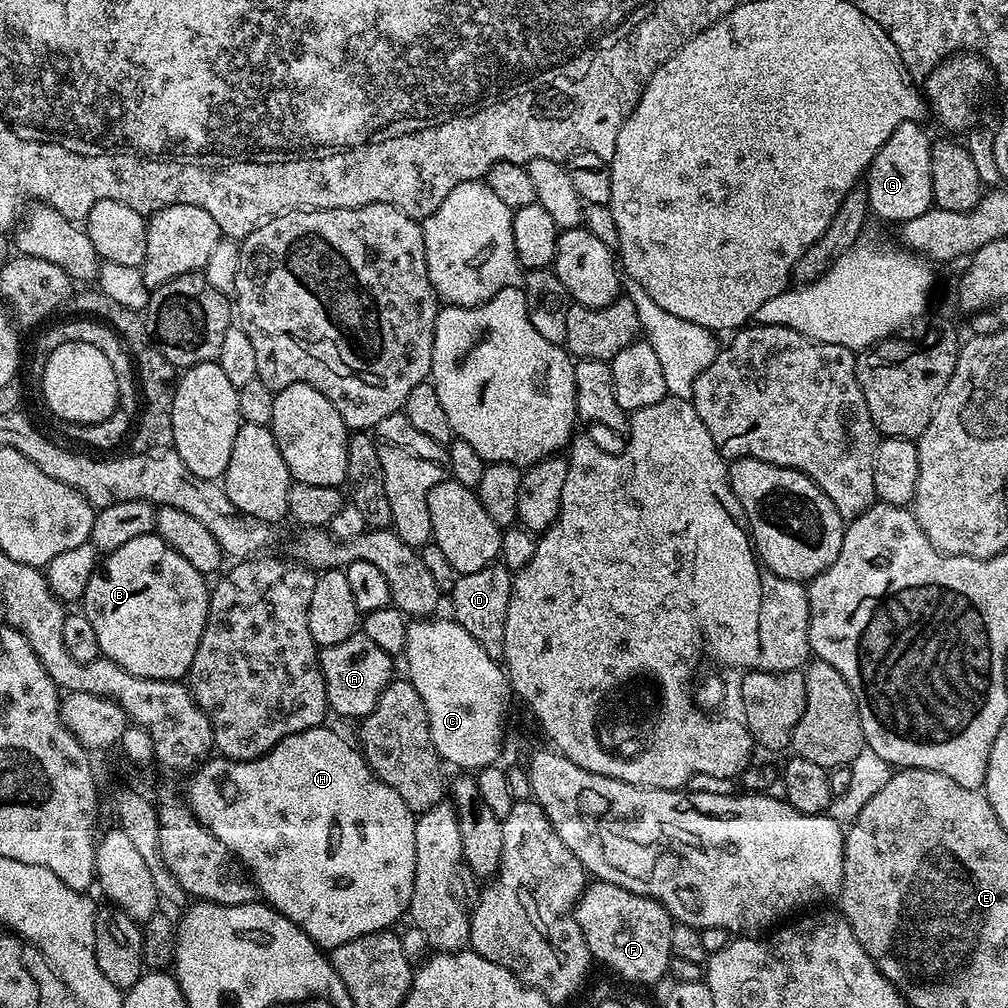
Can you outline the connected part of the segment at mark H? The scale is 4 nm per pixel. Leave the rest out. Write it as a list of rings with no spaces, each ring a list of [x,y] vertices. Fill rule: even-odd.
[[[328,726],[311,728],[288,736],[282,742],[275,744],[265,756],[259,756],[253,760],[209,758],[188,778],[186,803],[188,809],[198,818],[198,822],[202,822],[202,826],[206,826],[206,830],[214,834],[214,838],[218,838],[218,842],[222,842],[222,846],[226,846],[229,853],[247,868],[248,875],[256,883],[257,893],[263,897],[268,907],[276,909],[290,922],[294,922],[294,926],[302,929],[321,950],[331,950],[354,938],[362,938],[366,934],[391,929],[392,923],[403,912],[405,915],[411,909],[414,894],[414,862],[416,861],[414,850],[416,816],[408,809],[406,802],[402,802],[402,798],[398,798],[398,794],[390,790],[390,786],[386,786],[386,782],[379,780],[370,771],[364,760],[364,753],[359,747],[353,741],[351,744],[350,741],[343,740],[338,733],[331,732]]]

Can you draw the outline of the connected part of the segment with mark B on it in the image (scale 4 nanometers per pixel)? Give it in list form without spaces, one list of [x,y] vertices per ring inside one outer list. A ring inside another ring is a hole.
[[[149,534],[147,536],[139,536],[126,542],[126,546],[118,546],[118,550],[107,553],[97,563],[94,574],[90,578],[90,582],[84,591],[82,601],[82,611],[86,618],[90,618],[90,626],[94,626],[94,630],[98,633],[98,646],[101,653],[115,667],[124,668],[130,674],[141,676],[142,678],[150,678],[151,680],[179,680],[183,681],[188,675],[190,666],[194,662],[194,654],[198,650],[198,642],[202,638],[202,630],[206,626],[206,614],[208,613],[208,597],[210,595],[210,584],[207,584],[205,573],[194,570],[194,566],[190,566],[190,562],[186,562],[186,558],[182,558],[182,554],[175,552],[161,536]]]

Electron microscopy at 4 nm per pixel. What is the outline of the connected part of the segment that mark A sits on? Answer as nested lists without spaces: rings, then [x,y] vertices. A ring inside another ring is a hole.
[[[357,634],[346,638],[346,642],[338,642],[329,648],[320,648],[320,673],[324,675],[326,682],[326,694],[328,695],[328,707],[333,713],[340,716],[357,716],[363,718],[369,716],[386,686],[392,683],[394,673],[392,673],[392,662],[394,656],[382,650],[377,642],[363,634]]]

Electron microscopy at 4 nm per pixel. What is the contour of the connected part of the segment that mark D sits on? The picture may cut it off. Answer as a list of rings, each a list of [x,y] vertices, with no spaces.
[[[497,562],[478,570],[474,574],[465,576],[457,575],[456,584],[453,586],[450,599],[452,599],[452,612],[456,623],[490,654],[490,658],[499,661],[504,654],[504,639],[506,638],[506,610],[508,599],[512,593],[510,572],[503,563]]]

